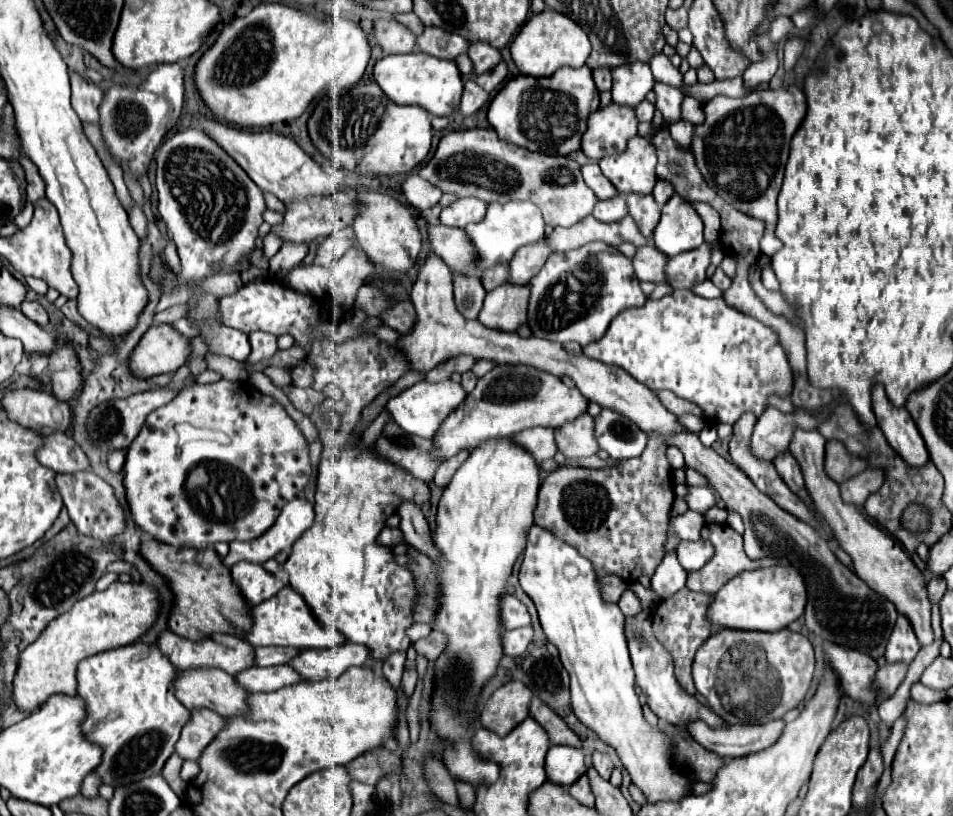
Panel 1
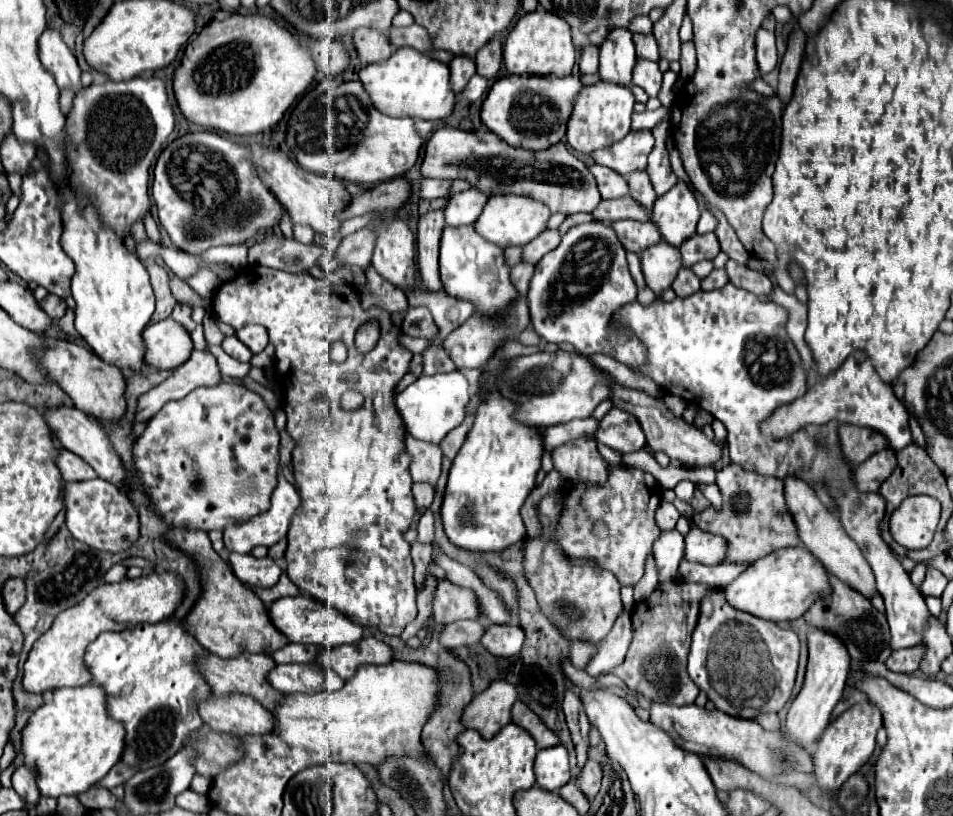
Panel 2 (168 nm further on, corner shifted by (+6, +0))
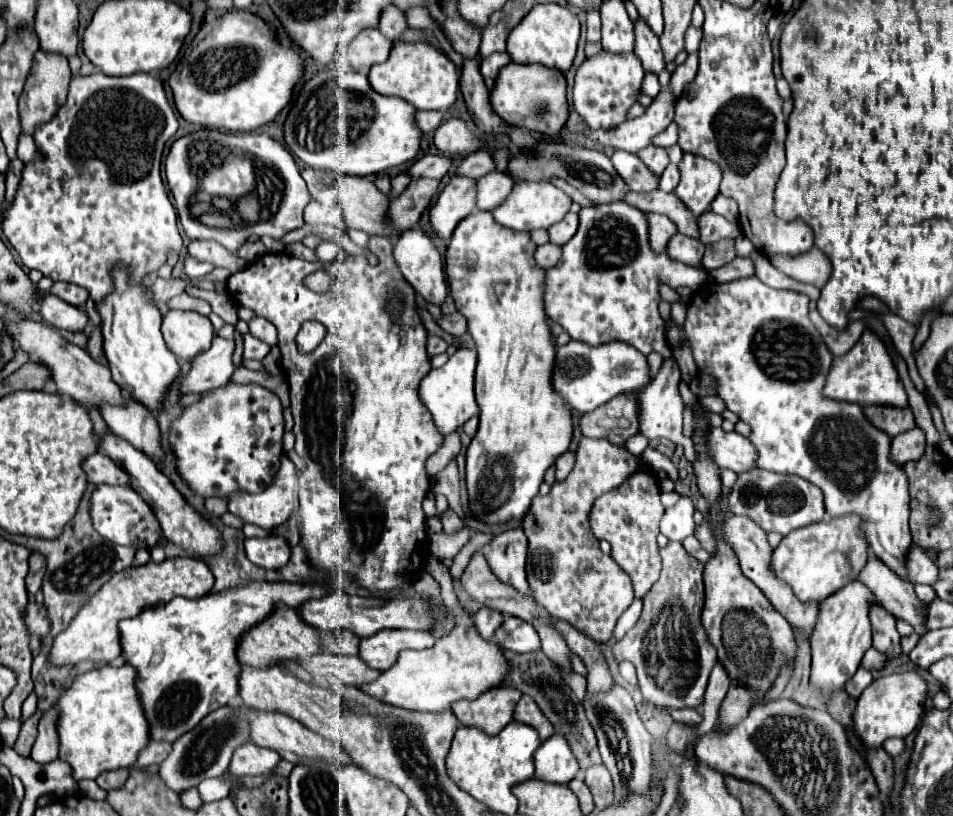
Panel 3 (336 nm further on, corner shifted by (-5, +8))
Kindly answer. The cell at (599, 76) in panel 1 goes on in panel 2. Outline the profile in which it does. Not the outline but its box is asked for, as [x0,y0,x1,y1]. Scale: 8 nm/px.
[579,49,599,75]

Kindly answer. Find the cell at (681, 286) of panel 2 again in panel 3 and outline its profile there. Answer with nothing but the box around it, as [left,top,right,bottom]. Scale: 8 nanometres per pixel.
[544,201,708,359]

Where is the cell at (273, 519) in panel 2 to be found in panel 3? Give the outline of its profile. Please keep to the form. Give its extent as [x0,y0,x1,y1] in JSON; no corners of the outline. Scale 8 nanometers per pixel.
[228,453,298,529]

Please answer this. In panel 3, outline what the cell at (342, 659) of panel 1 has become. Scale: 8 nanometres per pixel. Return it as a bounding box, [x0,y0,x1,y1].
[360,629,434,669]

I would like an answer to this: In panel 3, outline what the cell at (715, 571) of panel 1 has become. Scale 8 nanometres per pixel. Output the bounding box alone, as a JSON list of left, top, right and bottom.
[728,469,826,535]

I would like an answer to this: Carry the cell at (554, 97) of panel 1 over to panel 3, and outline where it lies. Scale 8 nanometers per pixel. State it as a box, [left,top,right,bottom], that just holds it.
[490,63,568,137]

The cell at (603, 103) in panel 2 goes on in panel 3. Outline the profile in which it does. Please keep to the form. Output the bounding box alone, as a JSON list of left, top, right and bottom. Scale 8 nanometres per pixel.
[574,51,644,129]

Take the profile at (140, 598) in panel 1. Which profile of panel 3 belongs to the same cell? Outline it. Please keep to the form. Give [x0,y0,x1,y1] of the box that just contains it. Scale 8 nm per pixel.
[50,557,214,665]

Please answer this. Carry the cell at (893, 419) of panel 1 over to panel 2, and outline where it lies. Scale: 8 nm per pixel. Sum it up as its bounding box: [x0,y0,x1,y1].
[761,351,913,451]

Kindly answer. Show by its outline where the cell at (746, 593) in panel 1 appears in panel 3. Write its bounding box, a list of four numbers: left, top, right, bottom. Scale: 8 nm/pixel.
[772,515,870,601]

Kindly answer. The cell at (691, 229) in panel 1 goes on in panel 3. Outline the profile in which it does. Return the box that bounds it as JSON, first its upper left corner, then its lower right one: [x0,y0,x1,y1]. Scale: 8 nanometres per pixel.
[674,153,722,217]

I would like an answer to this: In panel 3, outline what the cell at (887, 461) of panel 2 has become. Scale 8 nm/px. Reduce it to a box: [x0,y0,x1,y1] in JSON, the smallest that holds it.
[892,427,926,465]

